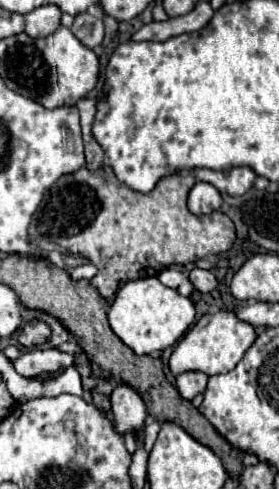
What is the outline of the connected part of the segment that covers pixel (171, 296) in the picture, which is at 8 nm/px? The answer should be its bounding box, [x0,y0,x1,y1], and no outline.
[107,277,195,355]

